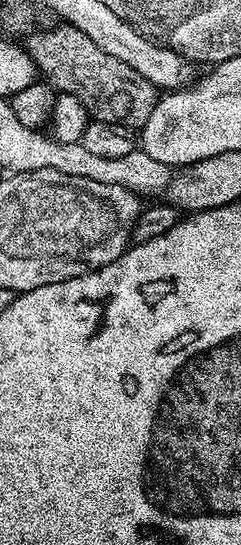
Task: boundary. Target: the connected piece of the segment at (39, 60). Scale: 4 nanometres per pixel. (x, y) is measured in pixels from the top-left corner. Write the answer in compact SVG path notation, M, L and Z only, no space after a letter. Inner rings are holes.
M64 23L60 27L49 33L36 33L24 41L41 76L57 92L80 101L93 120L114 122L131 129L143 128L160 98L156 85L121 59L105 53L72 24Z

